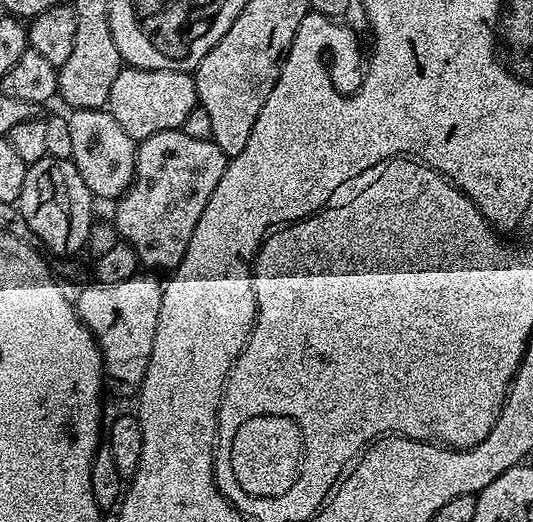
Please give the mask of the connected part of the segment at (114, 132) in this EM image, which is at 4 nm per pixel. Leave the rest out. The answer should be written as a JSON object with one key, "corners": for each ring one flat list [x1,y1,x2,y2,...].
{"corners":[[72,109,67,114,70,123,70,139,74,139,74,151,70,160,76,165,82,183,86,183,93,198,105,197,109,203,115,202,132,185,136,174,137,142,126,131,114,115,103,109]]}

